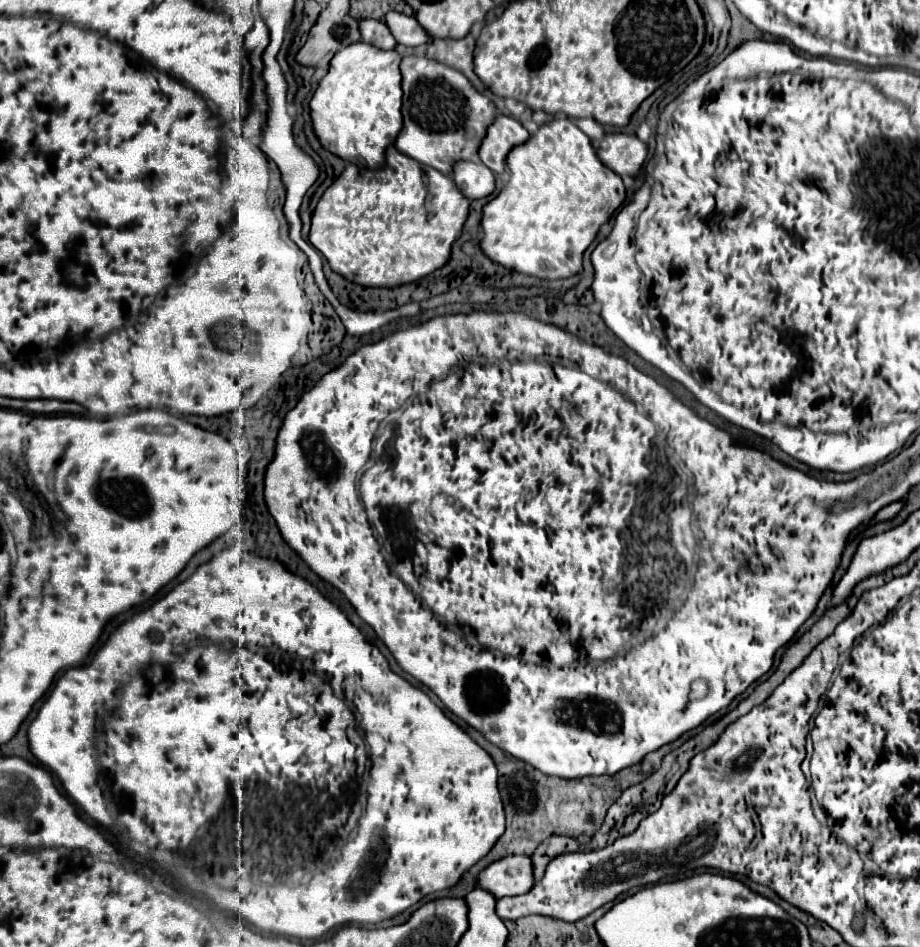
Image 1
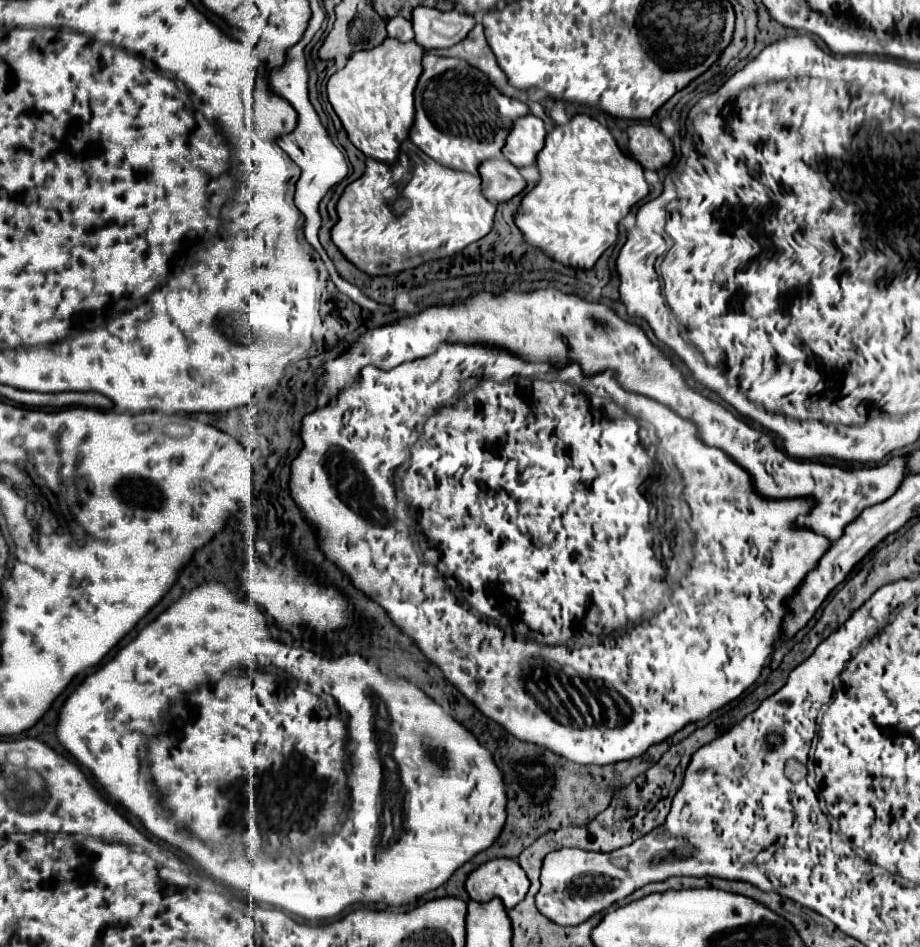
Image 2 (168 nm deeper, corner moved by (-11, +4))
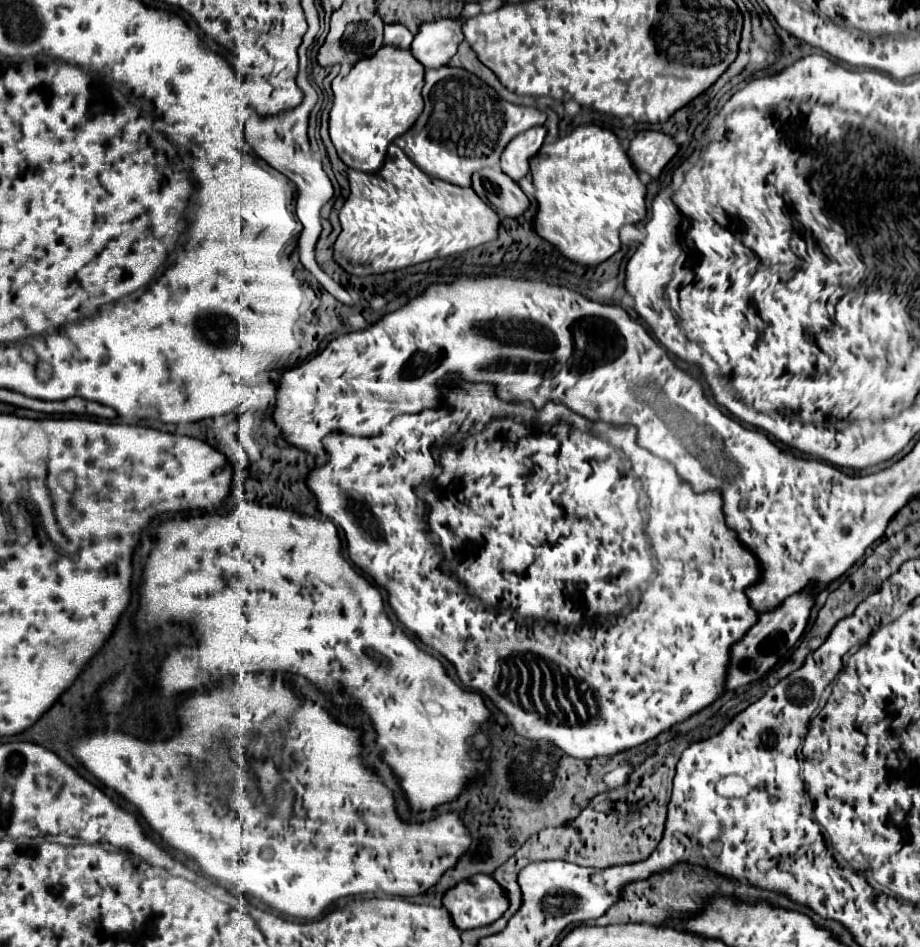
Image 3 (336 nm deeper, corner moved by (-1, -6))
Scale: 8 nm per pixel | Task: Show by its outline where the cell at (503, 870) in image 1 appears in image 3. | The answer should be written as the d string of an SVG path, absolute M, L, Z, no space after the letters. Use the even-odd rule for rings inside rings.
M476 874L476 876L470 876L470 878L458 882L454 888L450 888L442 896L442 906L450 912L450 918L454 920L458 930L468 930L468 928L488 926L490 922L498 920L506 912L508 900L504 896L504 890L494 882L492 876Z

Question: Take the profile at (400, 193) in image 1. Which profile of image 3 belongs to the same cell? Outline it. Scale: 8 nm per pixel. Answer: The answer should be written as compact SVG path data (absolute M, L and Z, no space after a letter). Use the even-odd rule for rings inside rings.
M396 144L388 146L386 162L380 172L366 174L348 170L348 182L350 196L340 210L342 232L334 244L334 260L350 274L380 274L434 258L454 256L458 252L466 252L480 244L492 242L498 236L500 216L486 202L482 202L472 188L460 188L450 182L430 178Z

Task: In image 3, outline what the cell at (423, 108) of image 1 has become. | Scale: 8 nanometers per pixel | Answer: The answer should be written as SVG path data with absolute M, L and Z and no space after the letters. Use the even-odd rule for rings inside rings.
M442 66L438 70L426 70L422 96L426 102L424 112L416 124L394 142L420 170L458 186L470 186L474 172L498 166L510 140L546 122L544 112L506 102L486 82L464 68Z

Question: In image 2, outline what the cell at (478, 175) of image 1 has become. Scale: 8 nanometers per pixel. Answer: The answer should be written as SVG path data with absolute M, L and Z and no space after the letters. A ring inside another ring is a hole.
M484 160L478 168L482 178L484 198L492 204L506 202L512 196L520 194L526 186L524 178L518 174L518 168L508 160Z

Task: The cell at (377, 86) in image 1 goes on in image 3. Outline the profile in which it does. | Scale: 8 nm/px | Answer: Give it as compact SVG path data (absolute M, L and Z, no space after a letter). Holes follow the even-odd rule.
M382 46L378 54L356 62L348 76L336 76L332 82L334 106L330 110L330 138L340 160L354 170L374 174L382 168L388 144L406 134L422 112L424 66L410 50Z

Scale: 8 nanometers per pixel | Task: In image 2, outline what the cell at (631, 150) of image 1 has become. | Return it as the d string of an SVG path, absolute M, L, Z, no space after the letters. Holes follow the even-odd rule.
M634 124L626 128L618 140L624 154L636 158L642 168L660 170L674 156L672 142L652 124Z

